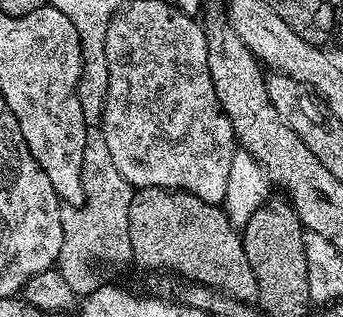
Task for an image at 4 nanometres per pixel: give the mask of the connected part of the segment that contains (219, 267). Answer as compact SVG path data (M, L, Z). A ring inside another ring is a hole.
M139 188L131 198L129 229L134 265L150 268L153 272L178 272L179 275L186 276L186 281L218 288L233 300L256 301L255 270L251 270L251 262L247 262L242 233L229 221L221 204L203 202L203 198L195 198L195 194L171 188Z

